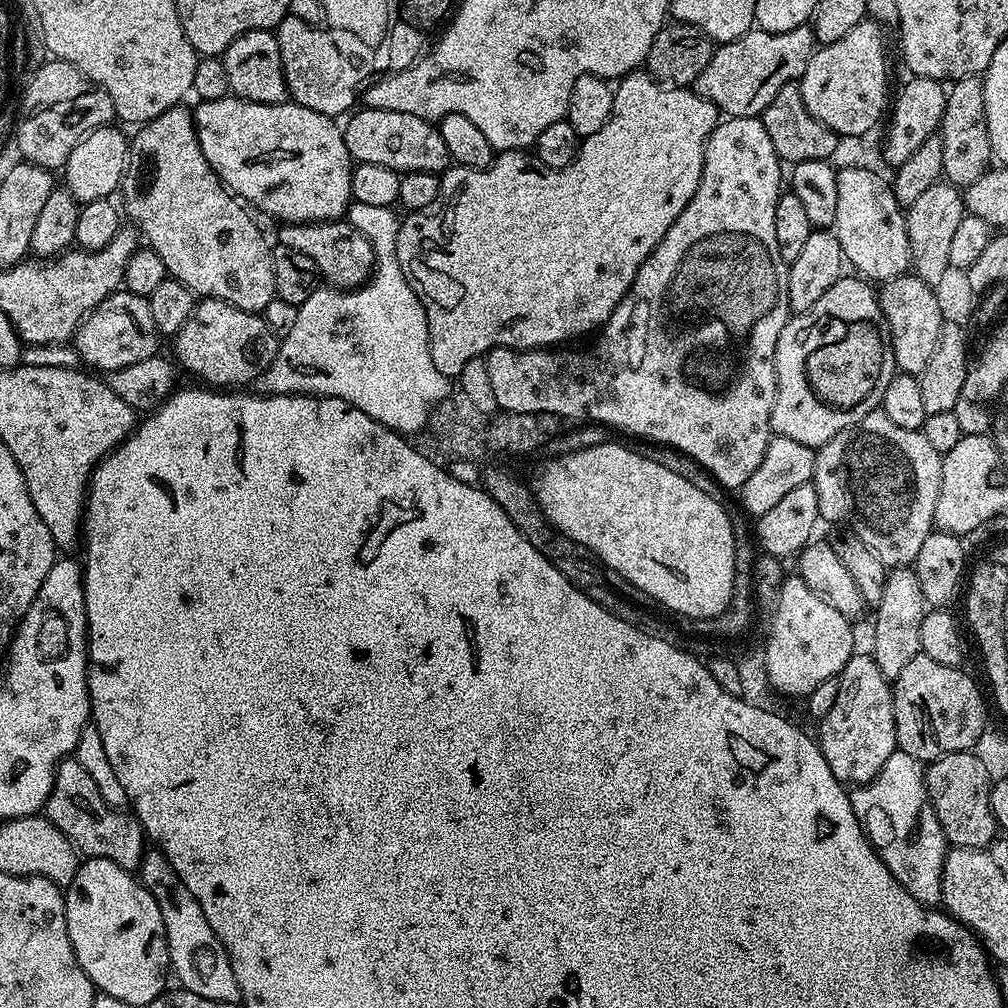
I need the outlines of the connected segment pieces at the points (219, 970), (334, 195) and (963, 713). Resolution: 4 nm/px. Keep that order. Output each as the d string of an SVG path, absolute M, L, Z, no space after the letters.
M145 851L144 860L138 869L138 879L162 910L162 922L166 926L168 939L168 962L174 976L180 979L179 987L204 998L239 1005L240 987L238 978L234 978L230 958L218 934L210 926L210 922L206 922L206 914L202 914L202 906L198 906L198 898L194 898L194 894L186 890L163 852Z
M231 94L197 105L194 119L202 154L224 187L245 205L251 206L257 213L260 211L273 216L276 222L305 226L318 224L322 220L340 220L347 213L349 204L353 203L354 161L346 150L341 125L333 117L323 116L295 102L255 104L249 100L239 100Z
M923 654L910 658L909 664L902 669L902 674L898 674L898 678L892 684L892 705L894 706L894 722L896 723L896 743L898 745L899 751L910 754L914 759L921 762L931 762L937 760L939 756L945 756L951 752L966 752L977 747L980 740L980 736L983 734L986 721L984 721L984 700L986 704L986 696L980 693L980 688L971 680L970 677L964 673L965 669L963 667L957 666L951 668L946 666L942 662L934 662L934 658L925 656Z

